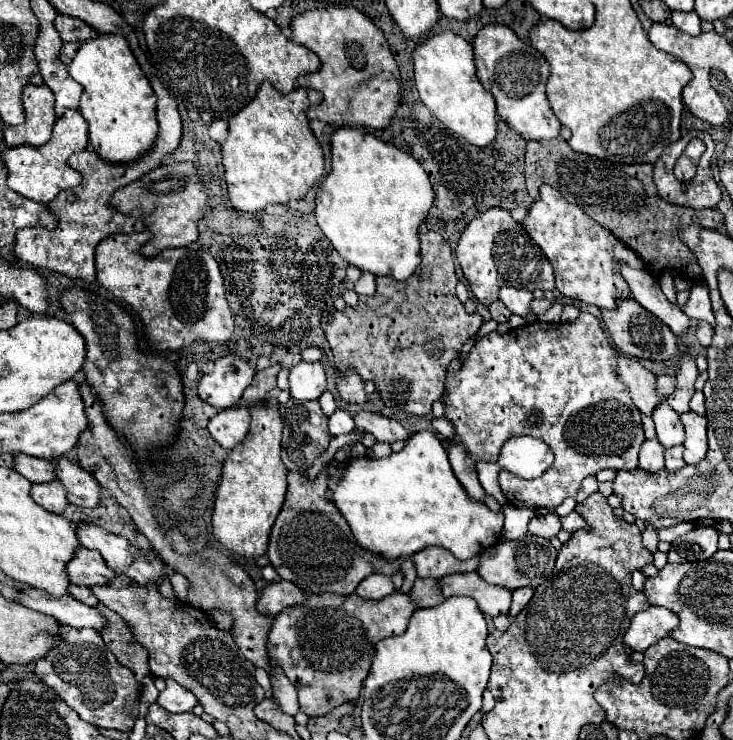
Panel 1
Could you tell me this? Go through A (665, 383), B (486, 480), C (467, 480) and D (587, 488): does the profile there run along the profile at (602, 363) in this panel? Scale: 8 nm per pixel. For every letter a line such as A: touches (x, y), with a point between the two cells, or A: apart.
A: apart
B: touches (500, 488)
C: touches (465, 449)
D: touches (581, 482)

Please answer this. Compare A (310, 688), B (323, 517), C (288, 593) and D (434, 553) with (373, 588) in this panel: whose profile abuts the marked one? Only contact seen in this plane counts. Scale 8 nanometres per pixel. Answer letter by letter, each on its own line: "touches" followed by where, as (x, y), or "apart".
A: touches (373, 599)
B: touches (369, 576)
C: apart
D: apart

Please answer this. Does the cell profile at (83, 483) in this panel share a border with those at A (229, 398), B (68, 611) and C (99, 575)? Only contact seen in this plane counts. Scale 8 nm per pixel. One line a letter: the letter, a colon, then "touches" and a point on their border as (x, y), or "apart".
A: apart
B: apart
C: apart

